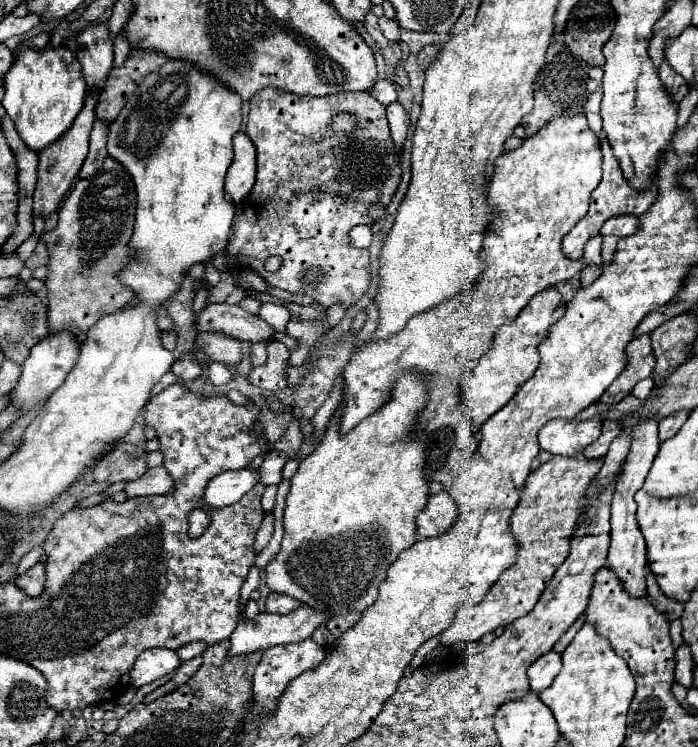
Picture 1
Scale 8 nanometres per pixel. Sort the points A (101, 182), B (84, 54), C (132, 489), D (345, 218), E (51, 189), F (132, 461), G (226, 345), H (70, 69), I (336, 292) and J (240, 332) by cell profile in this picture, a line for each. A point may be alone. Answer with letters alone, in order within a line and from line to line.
A
B
C
D I
E
F
G
H
J

